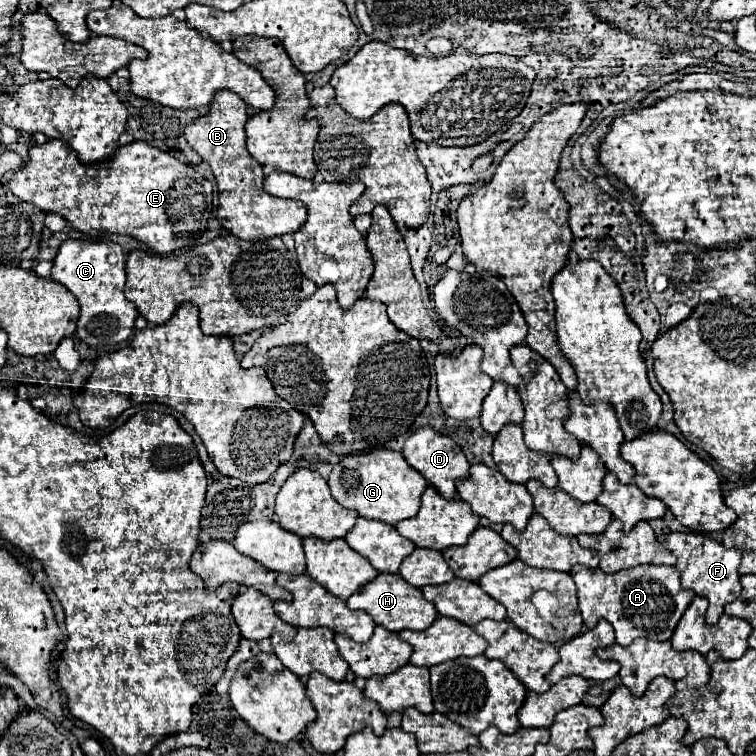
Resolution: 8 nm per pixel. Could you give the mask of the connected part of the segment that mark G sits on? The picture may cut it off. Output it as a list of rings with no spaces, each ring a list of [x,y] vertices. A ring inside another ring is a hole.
[[[376,449],[372,453],[348,455],[334,465],[328,479],[332,497],[342,507],[352,507],[360,517],[378,519],[388,525],[396,525],[402,519],[410,519],[420,509],[420,497],[428,487],[426,479],[412,469],[404,455],[390,449]]]

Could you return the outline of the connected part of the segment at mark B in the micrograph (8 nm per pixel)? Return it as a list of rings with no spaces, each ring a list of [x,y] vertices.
[[[218,91],[208,111],[198,119],[194,119],[184,129],[184,137],[190,143],[190,147],[204,161],[208,161],[214,171],[220,193],[218,221],[226,231],[244,241],[258,241],[258,239],[282,237],[284,233],[296,233],[306,221],[306,205],[302,201],[278,199],[264,191],[262,167],[246,151],[246,137],[244,137],[246,121],[248,121],[246,103],[236,93]]]

